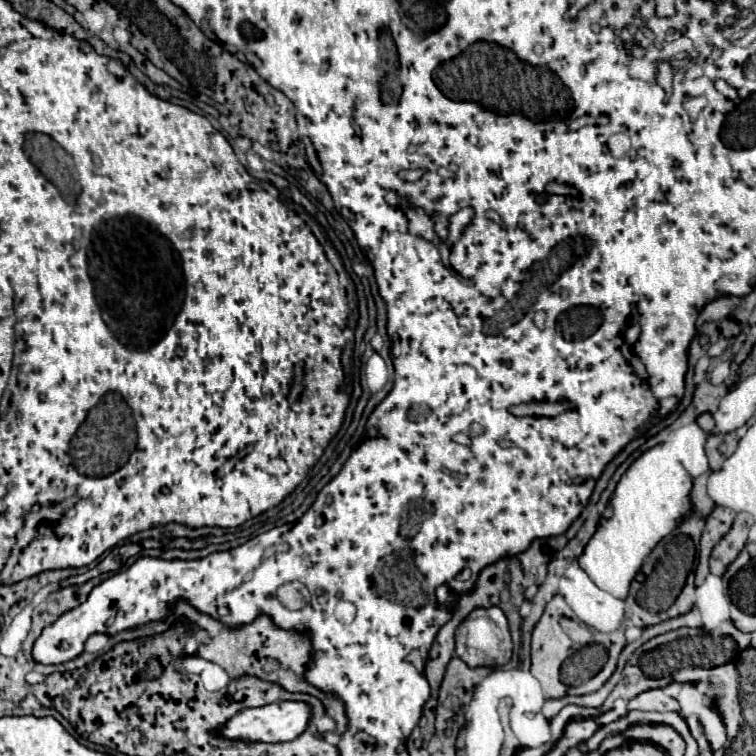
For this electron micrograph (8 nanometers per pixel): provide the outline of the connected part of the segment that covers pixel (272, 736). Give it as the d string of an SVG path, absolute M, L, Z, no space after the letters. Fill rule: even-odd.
M273 702L259 708L247 708L235 714L223 730L219 730L221 736L237 740L257 740L257 742L289 742L295 740L299 734L305 732L307 724L311 720L311 706L305 702Z

